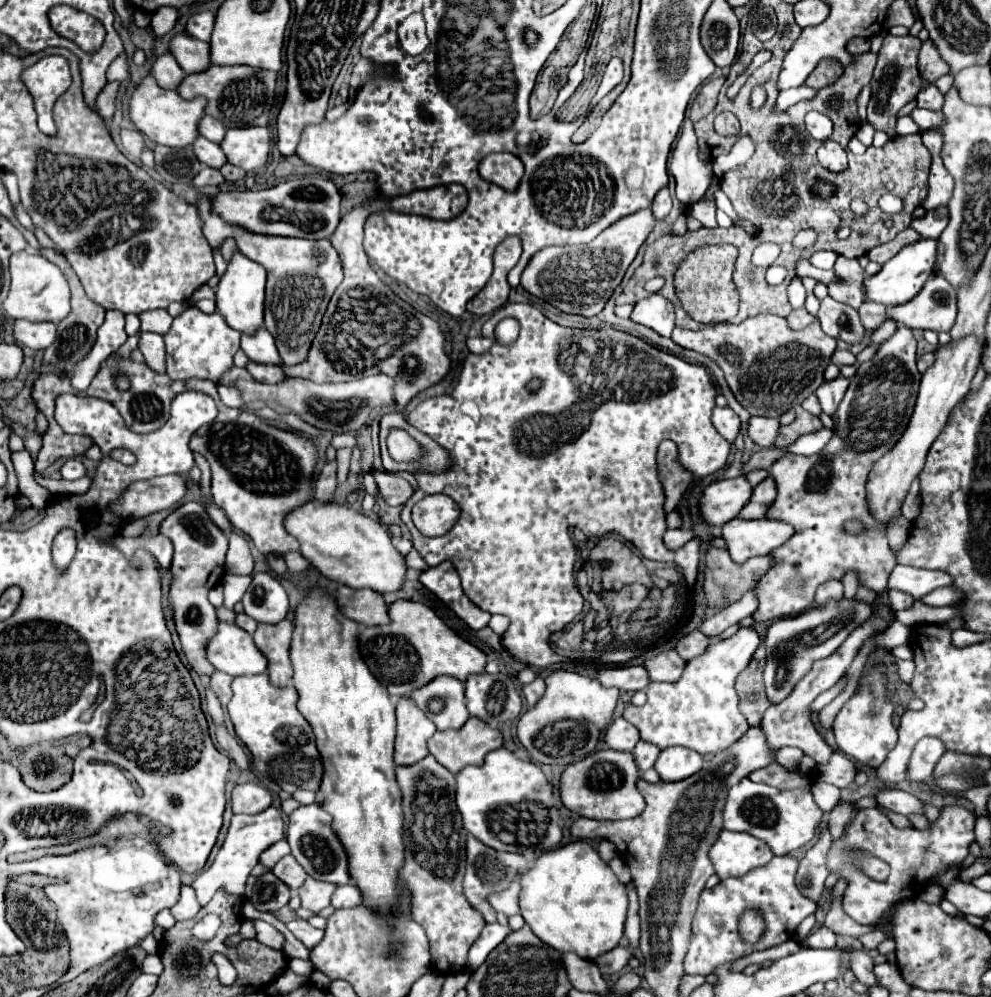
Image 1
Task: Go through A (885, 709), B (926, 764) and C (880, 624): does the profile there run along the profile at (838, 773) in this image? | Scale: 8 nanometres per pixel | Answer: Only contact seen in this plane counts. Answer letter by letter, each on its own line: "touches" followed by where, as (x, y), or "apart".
A: touches (851, 758)
B: apart
C: touches (827, 761)

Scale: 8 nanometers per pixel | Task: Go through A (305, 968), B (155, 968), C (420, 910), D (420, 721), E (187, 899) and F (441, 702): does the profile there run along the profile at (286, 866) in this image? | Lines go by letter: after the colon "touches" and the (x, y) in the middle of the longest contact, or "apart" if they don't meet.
A: apart
B: apart
C: apart
D: apart
E: apart
F: apart

